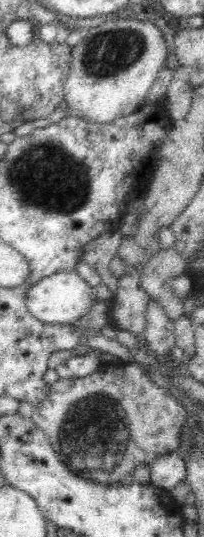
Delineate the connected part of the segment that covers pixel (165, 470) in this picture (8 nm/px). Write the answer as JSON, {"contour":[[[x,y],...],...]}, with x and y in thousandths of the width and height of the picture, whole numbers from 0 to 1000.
{"contour":[[[853,838],[765,849],[740,858],[735,873],[740,898],[824,916],[853,911],[863,899],[902,896],[912,885],[907,862]]]}

